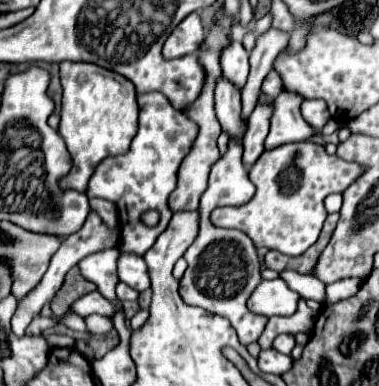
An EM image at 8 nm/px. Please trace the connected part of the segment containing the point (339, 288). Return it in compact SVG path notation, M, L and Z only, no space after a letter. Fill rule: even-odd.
M346 278L346 280L340 280L340 282L328 284L326 286L326 300L324 300L324 304L334 304L338 300L344 300L344 298L354 296L356 290L360 288L360 282L362 280L358 280L358 278L354 278L354 280Z

